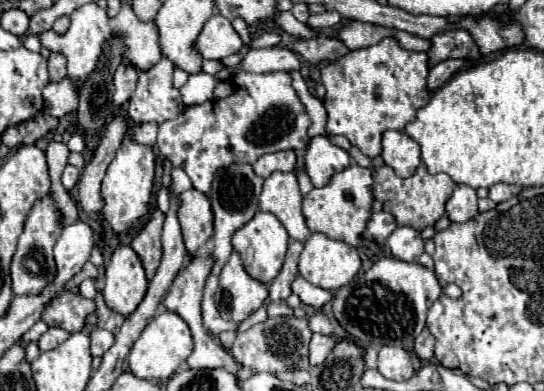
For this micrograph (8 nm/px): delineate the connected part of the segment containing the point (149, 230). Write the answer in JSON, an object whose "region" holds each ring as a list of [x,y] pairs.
{"region":[[[156,209],[152,213],[152,217],[144,223],[144,227],[140,229],[140,233],[132,239],[132,249],[142,259],[148,279],[154,277],[154,273],[158,269],[158,261],[162,259],[162,245],[160,245],[162,221],[164,221],[164,213]]]}

